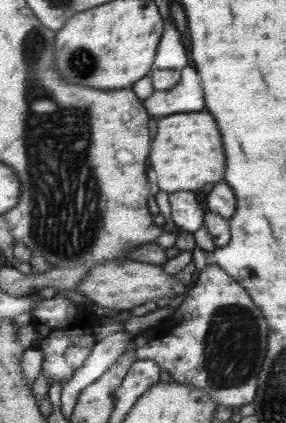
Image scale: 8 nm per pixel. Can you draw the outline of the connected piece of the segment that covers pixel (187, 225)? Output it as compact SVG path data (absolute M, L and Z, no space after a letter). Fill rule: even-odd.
M179 191L168 196L170 218L177 228L186 232L196 232L205 215L196 202L193 192Z

